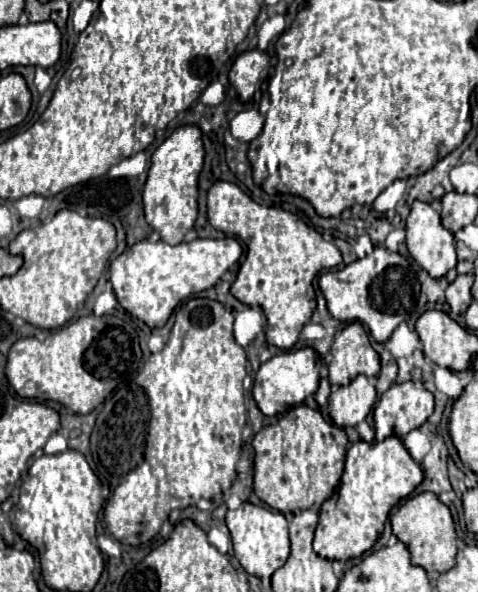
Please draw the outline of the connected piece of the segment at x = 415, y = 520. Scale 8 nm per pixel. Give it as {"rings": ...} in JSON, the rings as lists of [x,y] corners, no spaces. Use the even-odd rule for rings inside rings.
{"rings":[[[433,492],[417,494],[405,500],[399,508],[395,508],[391,514],[391,528],[393,534],[409,548],[411,564],[421,566],[427,572],[429,570],[447,572],[449,568],[453,568],[457,554],[457,546],[455,546],[457,534],[455,534],[453,518],[449,508],[443,502],[439,502],[439,498]]]}

